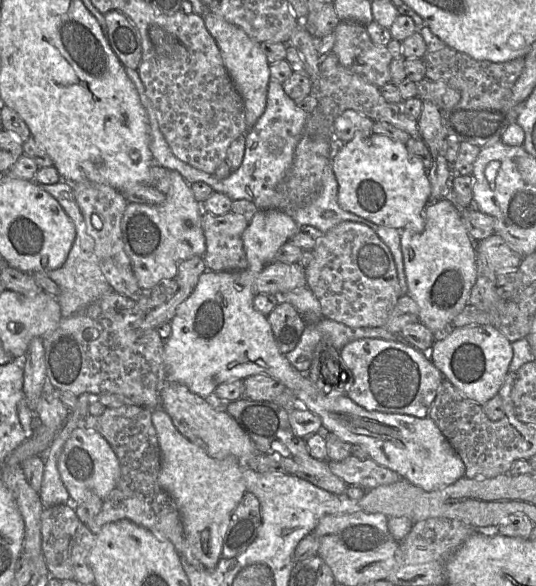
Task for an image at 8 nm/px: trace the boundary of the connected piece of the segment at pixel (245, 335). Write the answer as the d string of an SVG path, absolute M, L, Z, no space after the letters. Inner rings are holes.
M270 209L270 210L259 210L249 222L247 228L243 233L243 245L244 250L247 258L247 267L241 270L235 271L211 271L206 270L203 274L199 276L199 280L197 286L194 288L193 292L190 296L178 307L175 316L170 321L172 332L170 337L164 343L164 368L165 368L165 380L169 382L175 382L186 386L192 393L200 396L203 399L209 399L210 402L213 402L213 393L215 389L226 382L232 382L236 380L245 380L248 377L254 375L267 375L270 376L279 382L281 382L286 389L289 389L299 400L301 400L307 410L312 412L313 414L317 415L321 421L322 426L332 434L335 434L338 438L342 441L350 443L350 444L357 444L362 446L369 454L369 458L374 460L377 464L386 467L400 475L402 479L409 481L410 483L422 488L426 491L434 491L446 487L448 485L453 484L458 479L465 476L466 468L461 460L458 453L455 449L451 446L449 441L446 437L442 434L440 429L437 427L435 422L430 417L425 418L418 418L408 414L397 414L397 413L383 413L379 411L368 411L363 407L354 403L347 395L340 396L337 398L328 398L324 396L313 384L313 382L306 376L306 374L300 373L296 370L287 360L286 356L283 355L276 344L270 323L268 318L264 316L262 313L257 311L253 305L254 299L254 290L253 290L253 283L258 276L258 274L269 264L275 261L276 254L280 247L289 242L293 235L296 233L299 225L290 217L286 212Z

